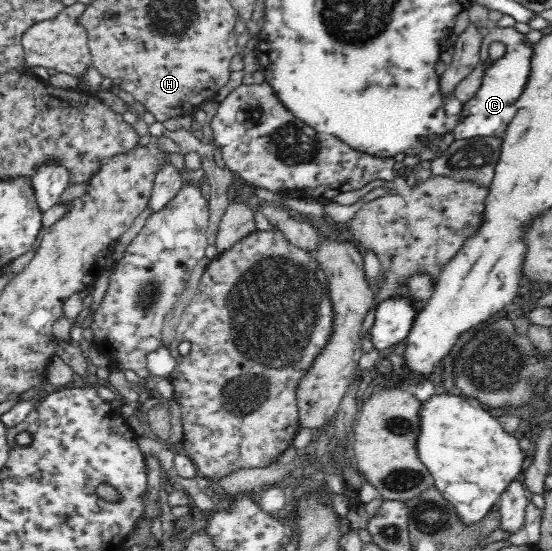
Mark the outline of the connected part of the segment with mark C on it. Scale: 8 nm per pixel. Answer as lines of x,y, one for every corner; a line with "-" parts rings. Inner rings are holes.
494,24
488,27
487,33
483,36
480,50
480,64
488,62
488,66
483,72
478,92
471,100
464,103
462,112
458,116
458,124
453,128
455,140
473,136
501,138
519,110
519,96
523,93
524,86
528,82
533,50
534,43
529,42
527,35
521,34
514,27
499,28
-
494,42
502,43
506,47
506,51
502,57
490,62
488,60
488,50
489,45

